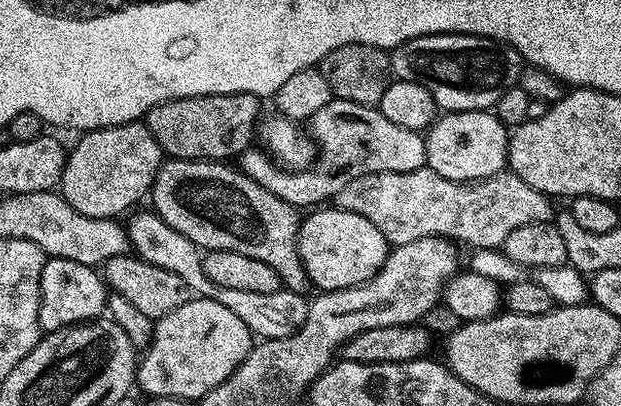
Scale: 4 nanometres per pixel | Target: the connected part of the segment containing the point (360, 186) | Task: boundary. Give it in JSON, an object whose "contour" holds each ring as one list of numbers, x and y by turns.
{"contour":[[423,168,416,172,376,172,368,176,356,176,356,180,352,180,352,184,344,184,344,188,340,188,336,199,337,209,356,212,356,216,364,216,364,220,372,220,373,226,380,231,380,236,384,236,391,247,396,247,400,244,412,244,412,240,435,237,449,238,455,244,467,242,467,247,475,250,497,250,502,247,504,240,508,240,508,235,511,232,516,232,516,228,524,228,524,224,532,224,533,222,551,221,556,214,553,204,555,205,547,195,536,192,536,188,532,188,532,184,524,184,524,180,520,180,509,172,503,172,491,178,481,178,478,182,457,182,456,180,444,180,444,176,440,176,440,172,432,172,428,168]]}

